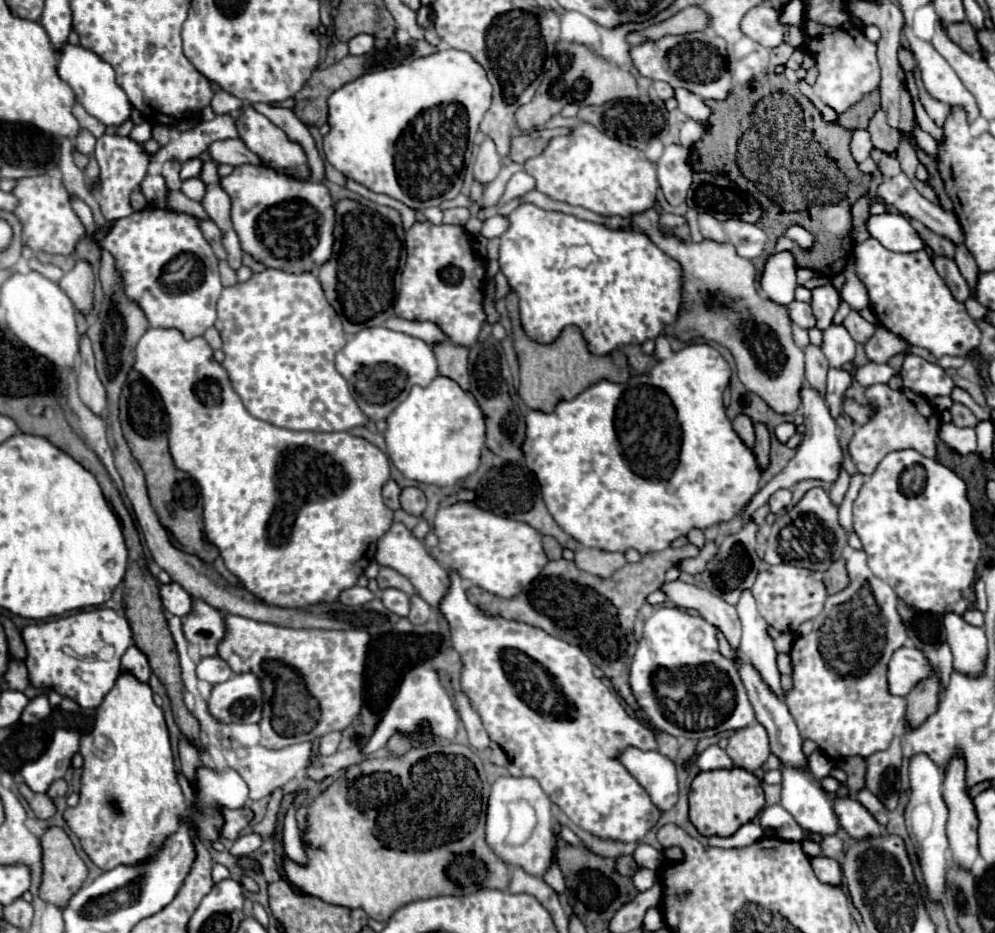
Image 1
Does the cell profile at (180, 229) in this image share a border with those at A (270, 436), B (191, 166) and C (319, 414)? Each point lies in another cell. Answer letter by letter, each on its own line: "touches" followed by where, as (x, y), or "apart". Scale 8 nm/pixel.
A: touches (178, 330)
B: apart
C: touches (216, 305)

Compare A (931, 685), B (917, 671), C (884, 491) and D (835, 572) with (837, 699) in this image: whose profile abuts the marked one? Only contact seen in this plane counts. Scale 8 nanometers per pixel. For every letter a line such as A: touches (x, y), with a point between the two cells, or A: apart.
A: touches (905, 710)
B: touches (887, 672)
C: touches (874, 574)
D: touches (844, 587)

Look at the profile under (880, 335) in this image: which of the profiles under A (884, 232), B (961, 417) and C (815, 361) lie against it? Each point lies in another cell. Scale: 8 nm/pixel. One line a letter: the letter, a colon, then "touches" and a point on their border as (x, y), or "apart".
A: apart
B: apart
C: apart

